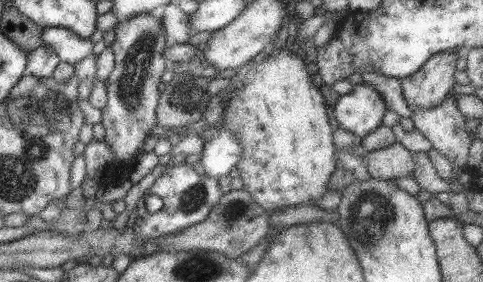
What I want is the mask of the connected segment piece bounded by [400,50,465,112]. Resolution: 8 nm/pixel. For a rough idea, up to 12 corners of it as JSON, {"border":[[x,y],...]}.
{"border":[[465,52],[430,56],[400,80],[412,110],[437,106],[457,89],[455,62]]}

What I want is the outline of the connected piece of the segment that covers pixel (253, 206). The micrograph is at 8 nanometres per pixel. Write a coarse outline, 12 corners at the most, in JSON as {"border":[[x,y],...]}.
{"border":[[243,188],[203,220],[157,237],[155,252],[208,250],[234,260],[268,234]]}

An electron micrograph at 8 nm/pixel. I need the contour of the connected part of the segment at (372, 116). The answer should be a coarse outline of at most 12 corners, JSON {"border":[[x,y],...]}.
{"border":[[353,85],[333,116],[361,140],[382,124],[385,106],[375,88]]}

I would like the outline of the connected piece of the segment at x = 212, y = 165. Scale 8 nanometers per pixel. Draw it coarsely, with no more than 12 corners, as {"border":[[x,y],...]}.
{"border":[[220,127],[199,155],[203,175],[232,174],[241,156],[236,136]]}

